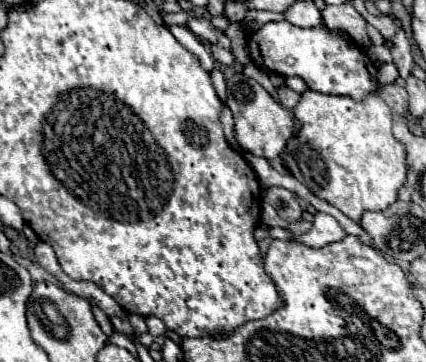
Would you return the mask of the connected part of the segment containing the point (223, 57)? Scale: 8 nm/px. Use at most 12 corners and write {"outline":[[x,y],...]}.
{"outline":[[211,45],[211,55],[221,65],[231,65],[233,55],[227,49]]}

